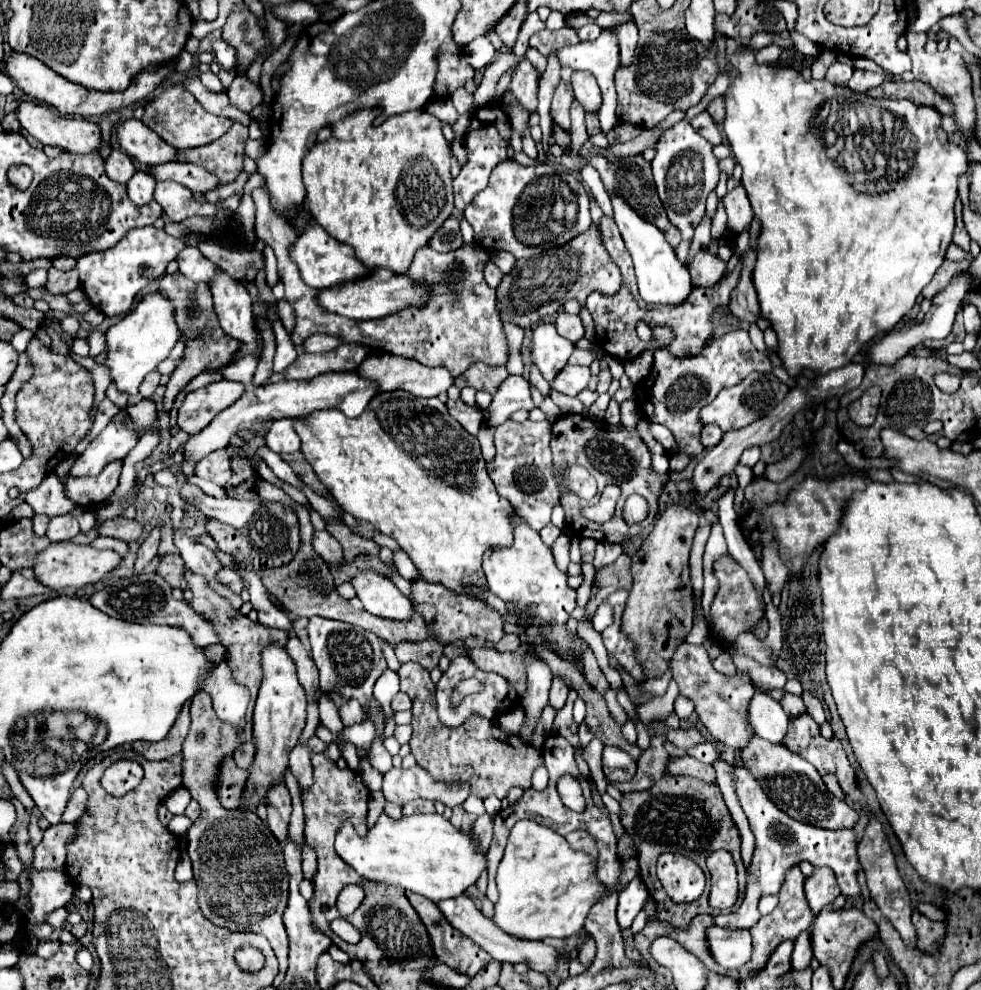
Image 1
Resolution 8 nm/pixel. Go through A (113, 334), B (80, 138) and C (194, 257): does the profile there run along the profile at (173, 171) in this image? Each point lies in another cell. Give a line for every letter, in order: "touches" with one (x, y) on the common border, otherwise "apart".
A: apart
B: apart
C: apart

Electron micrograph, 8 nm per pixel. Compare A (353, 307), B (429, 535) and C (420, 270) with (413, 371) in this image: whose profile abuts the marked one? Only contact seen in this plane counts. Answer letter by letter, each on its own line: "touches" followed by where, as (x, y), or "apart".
A: apart
B: touches (409, 392)
C: touches (419, 362)

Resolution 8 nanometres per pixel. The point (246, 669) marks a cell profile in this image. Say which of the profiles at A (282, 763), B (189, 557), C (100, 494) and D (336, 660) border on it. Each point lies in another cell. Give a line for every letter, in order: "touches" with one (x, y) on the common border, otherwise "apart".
A: touches (260, 658)
B: touches (212, 589)
C: apart
D: apart

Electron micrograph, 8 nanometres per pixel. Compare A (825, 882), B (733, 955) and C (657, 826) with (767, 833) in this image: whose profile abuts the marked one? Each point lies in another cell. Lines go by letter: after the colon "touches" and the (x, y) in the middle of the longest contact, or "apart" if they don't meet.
A: touches (833, 875)
B: touches (731, 929)
C: touches (742, 898)

